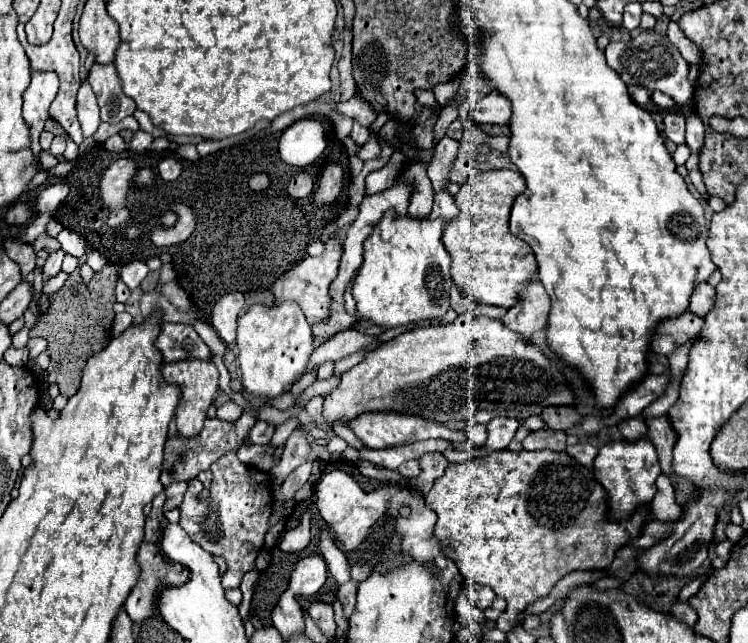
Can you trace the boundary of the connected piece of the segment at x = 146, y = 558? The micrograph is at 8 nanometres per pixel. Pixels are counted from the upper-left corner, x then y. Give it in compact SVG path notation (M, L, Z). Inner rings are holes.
M145 541L139 547L137 559L141 563L141 575L125 601L125 611L131 621L143 623L155 613L155 603L159 599L157 591L161 591L161 587L185 583L189 579L189 571L179 563L167 561L157 545Z

